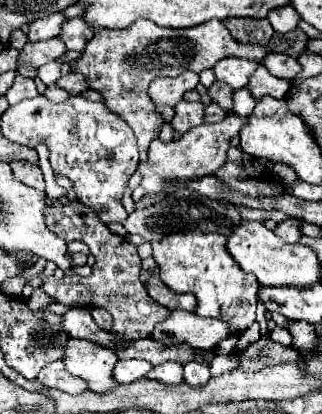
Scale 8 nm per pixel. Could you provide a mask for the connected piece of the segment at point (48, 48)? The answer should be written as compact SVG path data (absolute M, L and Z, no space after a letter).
M50 38L50 40L42 40L42 42L28 42L18 58L18 68L24 64L30 64L34 68L44 66L50 60L56 60L60 56L64 56L68 50L62 42L62 38Z

